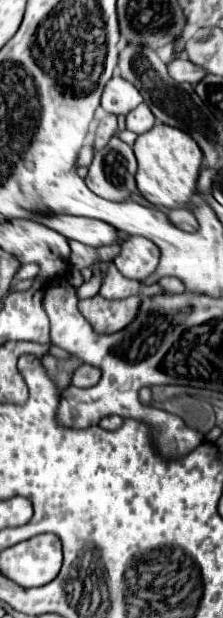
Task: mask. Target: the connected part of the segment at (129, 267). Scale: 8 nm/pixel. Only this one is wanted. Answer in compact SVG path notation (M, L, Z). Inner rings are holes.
M130 236L122 242L120 254L114 258L114 264L126 278L142 280L156 270L158 260L160 256L156 244L150 244L150 240L140 236Z

